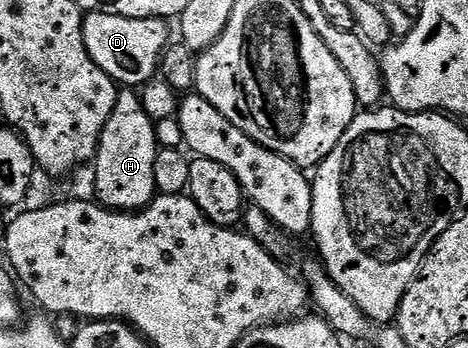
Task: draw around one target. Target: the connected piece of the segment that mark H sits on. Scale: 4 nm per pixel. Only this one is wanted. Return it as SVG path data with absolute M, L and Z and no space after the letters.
M133 89L118 90L115 109L111 117L107 117L107 125L103 125L103 133L99 137L95 164L97 168L93 171L93 187L97 190L96 202L103 207L108 207L111 211L141 211L152 203L158 194L155 185L155 157L159 148L155 137L155 122L144 111L144 101L142 96Z

